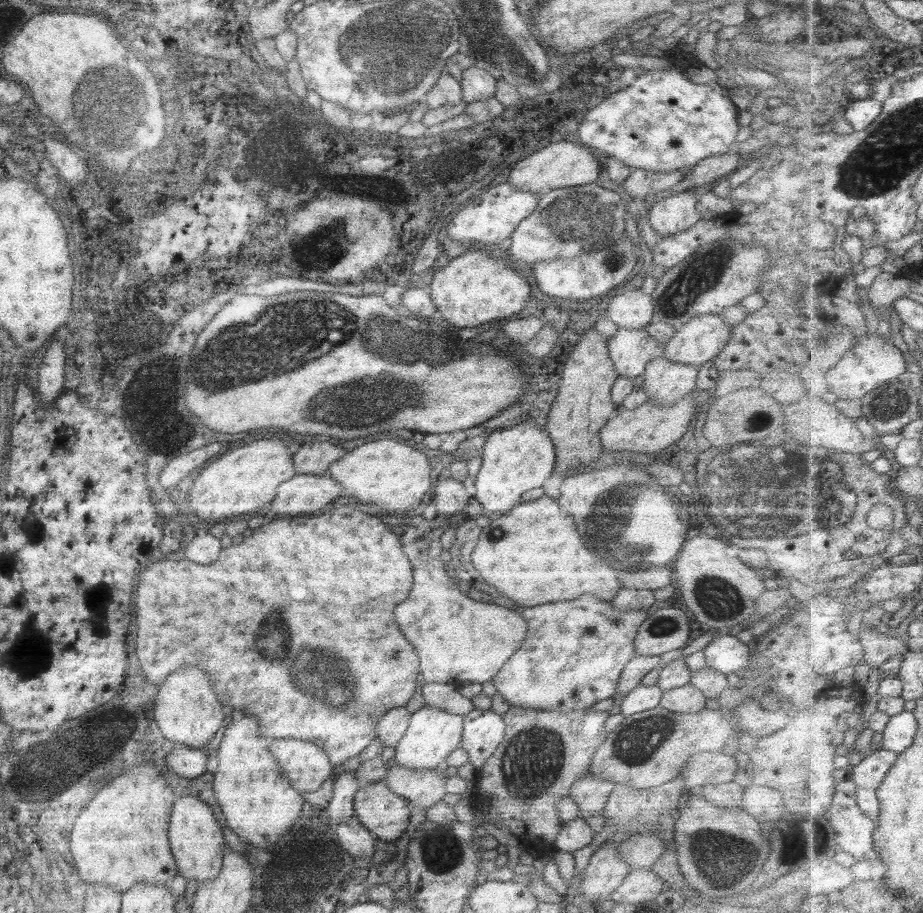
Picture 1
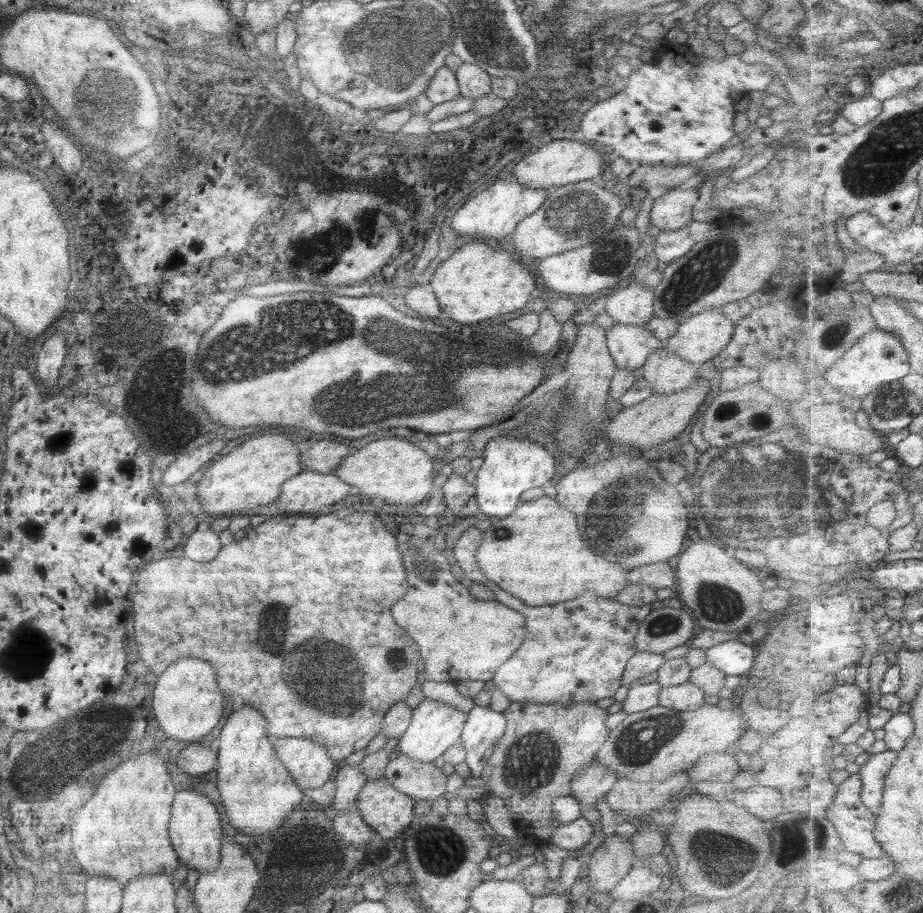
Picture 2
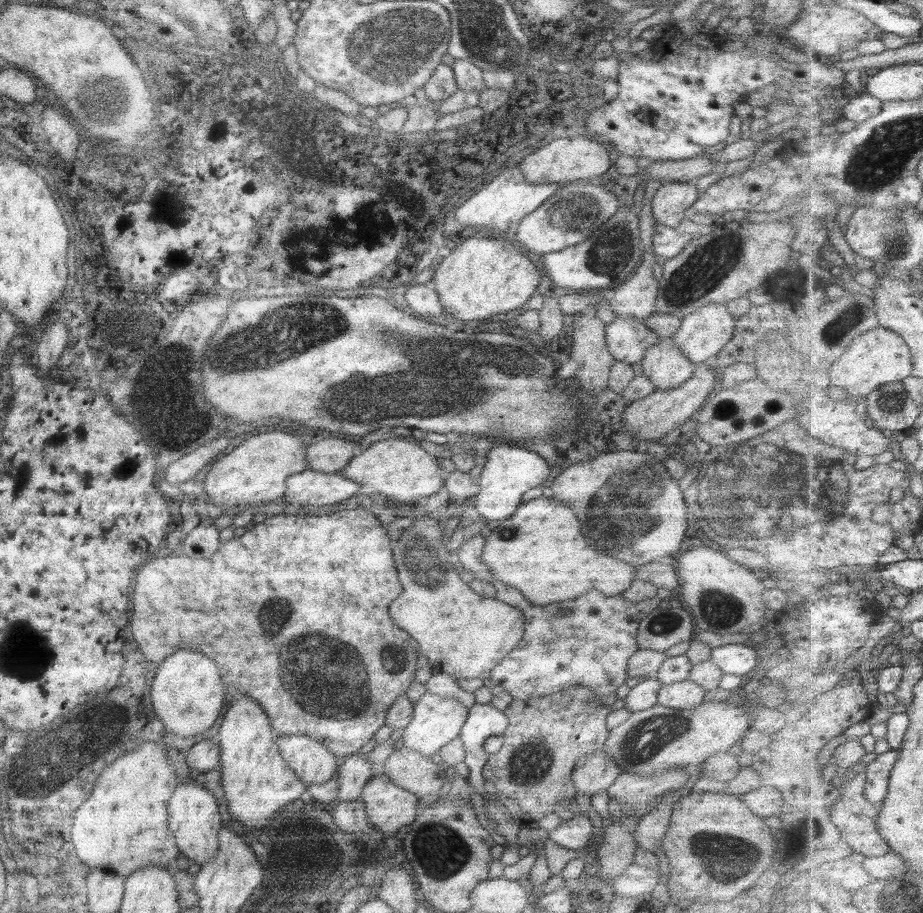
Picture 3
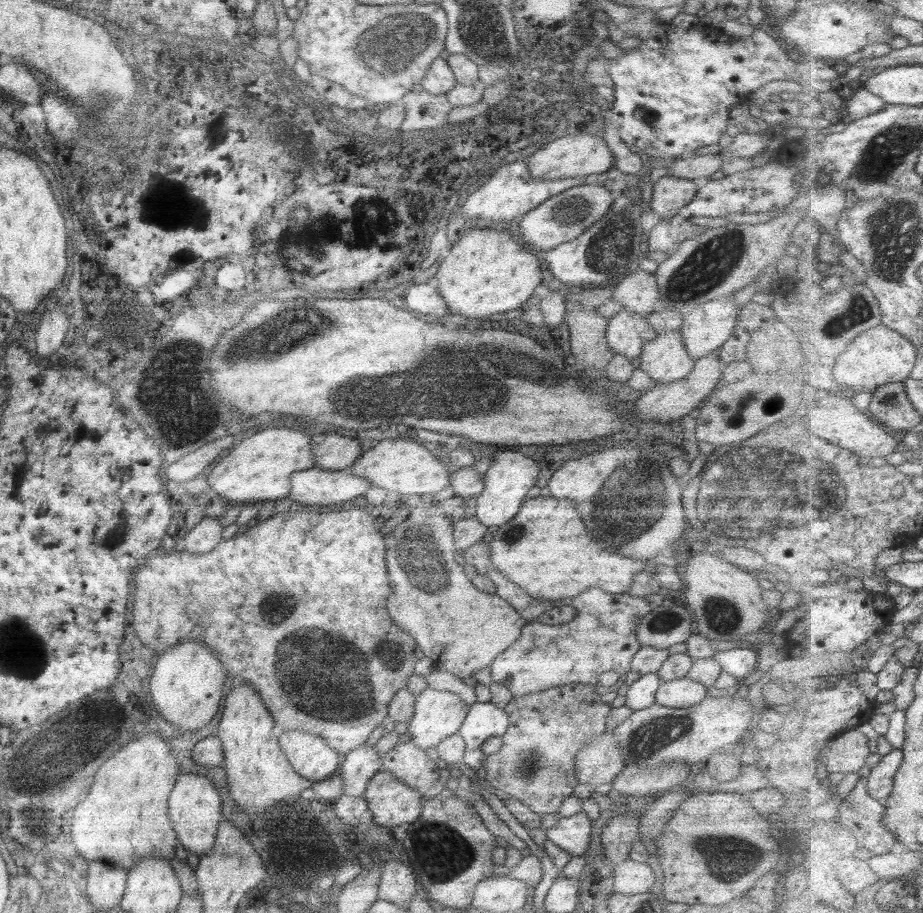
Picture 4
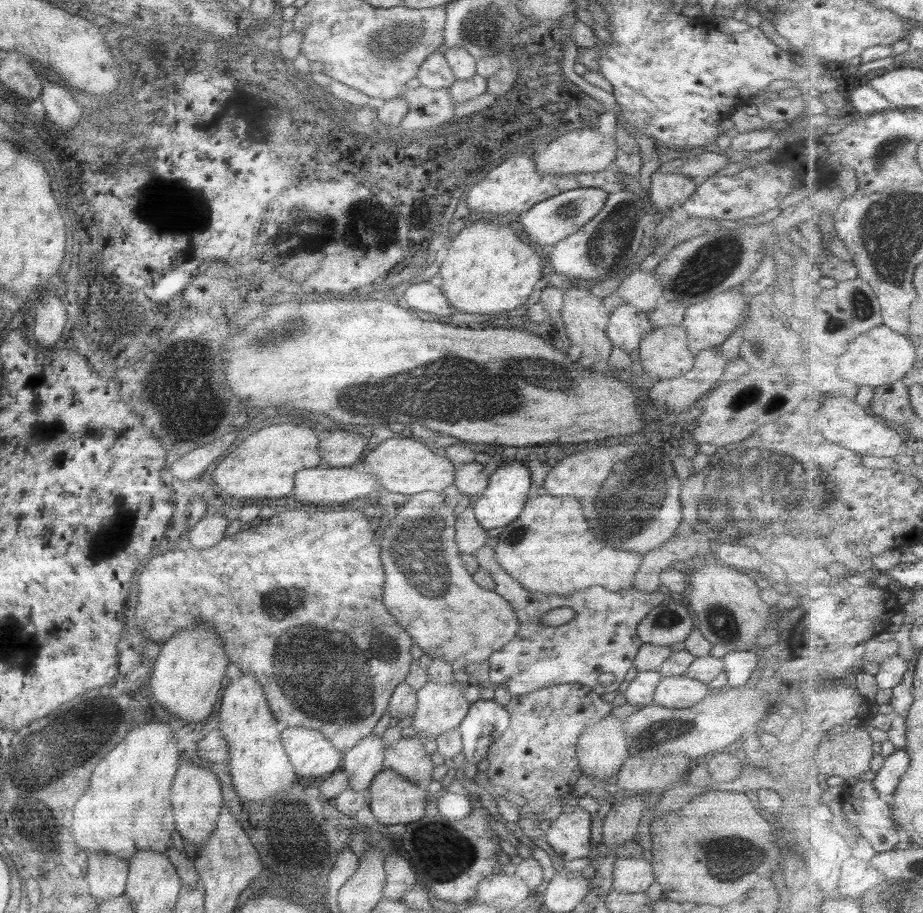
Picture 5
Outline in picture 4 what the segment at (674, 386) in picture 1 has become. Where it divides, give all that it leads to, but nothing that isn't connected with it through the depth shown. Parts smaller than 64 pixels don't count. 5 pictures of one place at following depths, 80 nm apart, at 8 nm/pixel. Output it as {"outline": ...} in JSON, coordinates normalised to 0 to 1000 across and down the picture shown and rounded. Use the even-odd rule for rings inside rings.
{"outline":[[[735,361],[712,366],[694,380],[693,405],[706,421],[723,421],[738,416],[751,402],[751,394],[741,382]]]}

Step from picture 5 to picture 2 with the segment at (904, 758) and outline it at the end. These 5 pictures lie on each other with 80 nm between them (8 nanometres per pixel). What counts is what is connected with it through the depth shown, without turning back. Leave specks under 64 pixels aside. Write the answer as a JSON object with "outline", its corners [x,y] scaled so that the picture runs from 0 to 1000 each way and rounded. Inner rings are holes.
{"outline":[[[961,819],[960,823],[944,827],[930,841],[934,854],[934,877],[941,883],[946,890],[951,892],[957,878],[960,850],[964,848],[975,824]]]}

